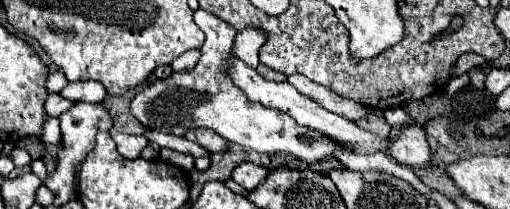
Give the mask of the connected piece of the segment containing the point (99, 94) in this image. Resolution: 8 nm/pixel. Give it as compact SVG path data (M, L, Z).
M78 81L68 83L68 87L62 89L62 97L70 101L88 101L88 103L102 103L108 97L108 91L100 81Z

